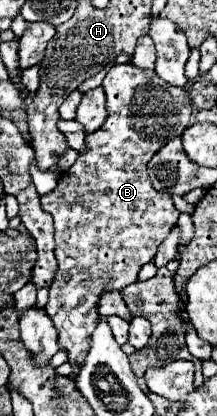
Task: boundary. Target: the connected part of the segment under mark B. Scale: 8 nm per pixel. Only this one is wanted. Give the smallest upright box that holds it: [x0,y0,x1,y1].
[42,64,192,368]

